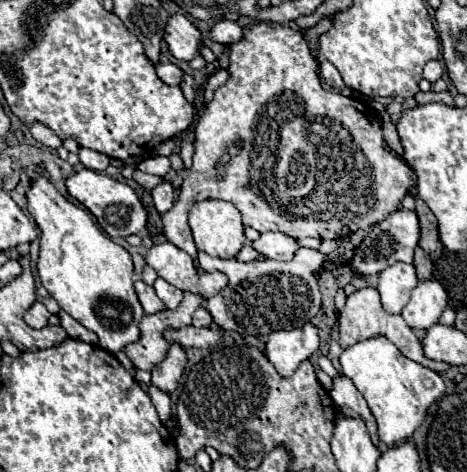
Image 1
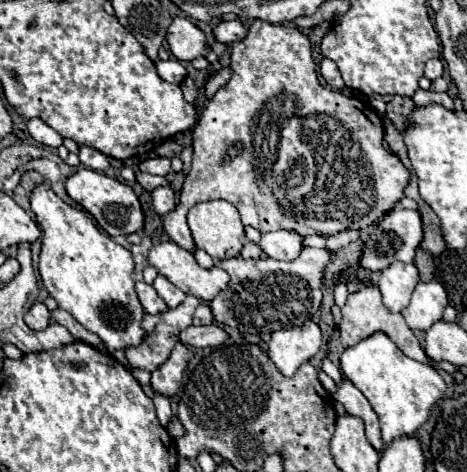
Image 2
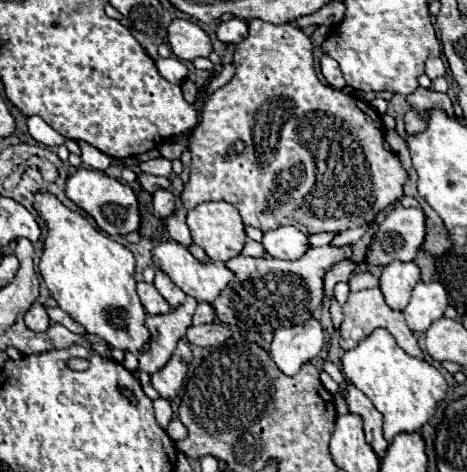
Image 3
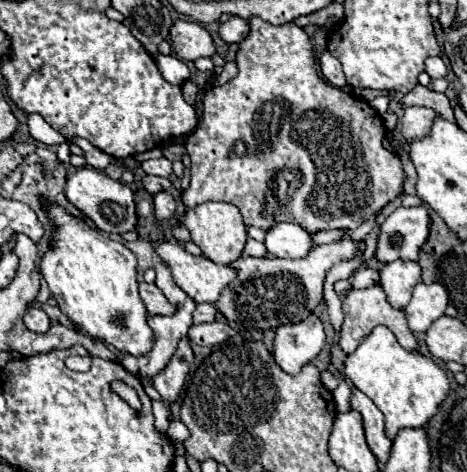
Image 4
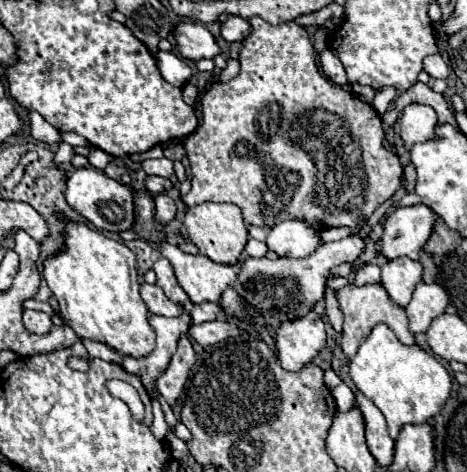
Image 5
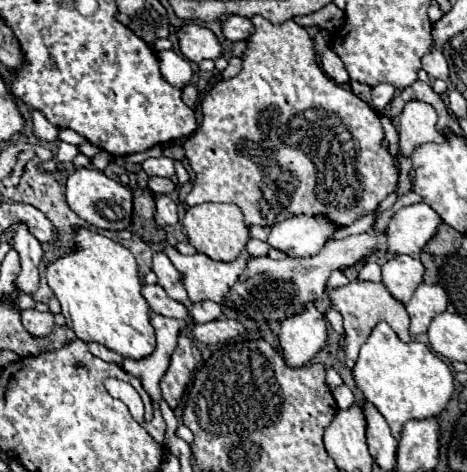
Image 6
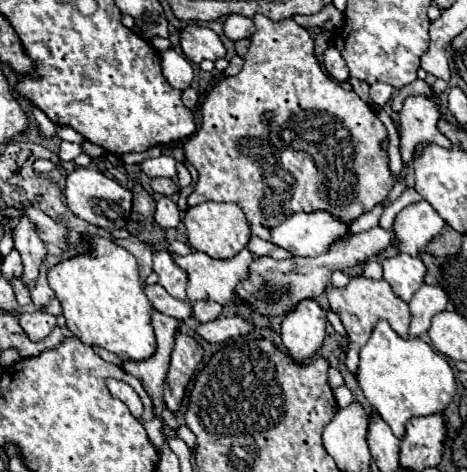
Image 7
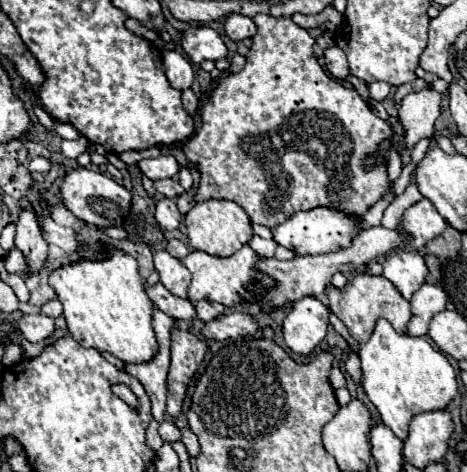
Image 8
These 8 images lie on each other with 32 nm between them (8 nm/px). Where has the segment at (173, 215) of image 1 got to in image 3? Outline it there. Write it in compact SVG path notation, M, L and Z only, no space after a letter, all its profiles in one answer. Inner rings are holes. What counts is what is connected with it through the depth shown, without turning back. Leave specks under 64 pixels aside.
M252 18L248 22L248 36L236 46L236 54L234 54L234 66L236 66L236 76L224 84L222 88L218 88L216 92L212 92L204 104L204 110L202 110L202 120L200 124L192 130L190 138L188 138L188 150L192 154L192 170L190 170L190 180L188 184L184 186L184 192L180 196L184 208L180 210L180 228L168 228L170 236L182 244L182 246L188 246L192 244L192 238L190 238L190 230L184 222L186 218L186 208L194 208L202 202L208 202L208 200L214 200L218 194L218 200L224 200L224 202L230 202L234 204L238 210L240 210L240 216L242 216L242 222L248 224L248 226L254 226L254 228L260 228L262 232L268 232L268 230L274 230L278 226L284 226L284 224L292 224L296 228L300 228L304 234L316 234L316 232L342 232L342 230L348 230L348 228L358 228L358 226L364 226L370 224L386 206L390 206L394 200L402 198L402 186L404 182L408 180L408 174L406 170L402 168L398 156L390 150L384 148L384 124L382 124L382 118L376 110L372 110L366 102L360 104L360 100L352 98L350 94L344 94L342 90L336 90L332 86L326 86L318 80L318 74L314 70L314 56L312 56L312 42L310 38L294 24L282 24L282 26L274 26L274 24L268 24L260 18Z

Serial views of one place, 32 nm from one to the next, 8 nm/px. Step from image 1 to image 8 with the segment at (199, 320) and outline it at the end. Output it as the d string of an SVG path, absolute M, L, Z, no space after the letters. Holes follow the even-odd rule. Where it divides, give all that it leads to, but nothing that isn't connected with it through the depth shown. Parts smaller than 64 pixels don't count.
M200 300L194 304L196 306L196 312L198 312L198 318L202 322L210 322L214 318L218 318L222 312L224 312L224 306L222 304L216 304L216 302L210 302L210 300Z

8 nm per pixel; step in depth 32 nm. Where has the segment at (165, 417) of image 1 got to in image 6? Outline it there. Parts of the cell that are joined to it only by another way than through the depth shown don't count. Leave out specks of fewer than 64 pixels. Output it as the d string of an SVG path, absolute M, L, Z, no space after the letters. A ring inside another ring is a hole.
M154 404L154 418L152 418L150 422L146 422L146 424L144 424L144 428L148 428L148 434L150 434L150 436L160 444L160 446L164 446L166 422L164 422L164 418L162 418L162 414L160 414L158 404Z

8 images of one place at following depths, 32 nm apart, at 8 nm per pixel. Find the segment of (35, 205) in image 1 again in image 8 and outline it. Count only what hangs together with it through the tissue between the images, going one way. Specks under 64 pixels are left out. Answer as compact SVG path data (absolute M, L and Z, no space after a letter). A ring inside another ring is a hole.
M116 250L112 260L80 260L62 266L50 274L50 286L56 290L64 306L64 318L70 336L84 348L108 352L124 364L150 362L158 352L158 342L152 330L154 304L144 290L138 272L138 262Z

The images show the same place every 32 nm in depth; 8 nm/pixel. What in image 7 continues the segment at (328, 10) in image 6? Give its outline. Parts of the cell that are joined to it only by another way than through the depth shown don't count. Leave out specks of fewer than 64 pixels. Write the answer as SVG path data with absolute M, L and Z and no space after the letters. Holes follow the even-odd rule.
M328 4L328 6L326 6L324 10L320 10L318 14L310 14L310 16L300 16L300 14L296 14L292 20L294 20L296 24L300 24L302 28L318 26L318 28L324 28L324 30L334 32L334 30L338 30L338 28L342 26L344 14L338 12L338 10L334 8L334 4Z

